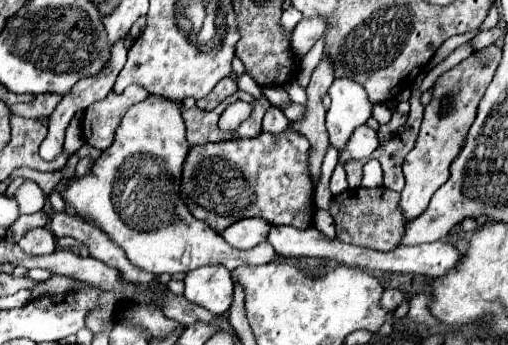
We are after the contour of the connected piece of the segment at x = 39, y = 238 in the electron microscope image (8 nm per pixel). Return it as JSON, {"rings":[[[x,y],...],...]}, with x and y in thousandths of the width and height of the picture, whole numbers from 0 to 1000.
{"rings":[[[63,661],[55,667],[43,696],[35,701],[35,713],[51,730],[51,736],[102,736],[110,725],[106,707],[106,678],[98,672],[98,661]]]}

